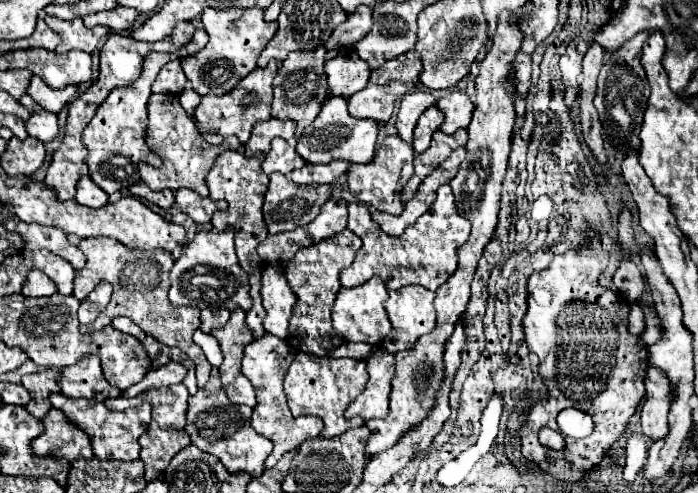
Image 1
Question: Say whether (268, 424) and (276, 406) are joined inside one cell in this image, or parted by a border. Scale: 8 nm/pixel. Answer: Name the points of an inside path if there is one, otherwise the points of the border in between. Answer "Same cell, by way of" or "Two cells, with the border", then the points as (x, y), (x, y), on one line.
Same cell, by way of (271, 416)

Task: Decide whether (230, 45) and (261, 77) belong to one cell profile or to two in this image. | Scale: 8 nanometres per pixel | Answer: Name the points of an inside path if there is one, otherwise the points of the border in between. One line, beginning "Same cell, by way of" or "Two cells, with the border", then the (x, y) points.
Two cells, with the border (202, 97), (207, 95), (222, 96), (222, 94), (233, 91), (257, 67)

